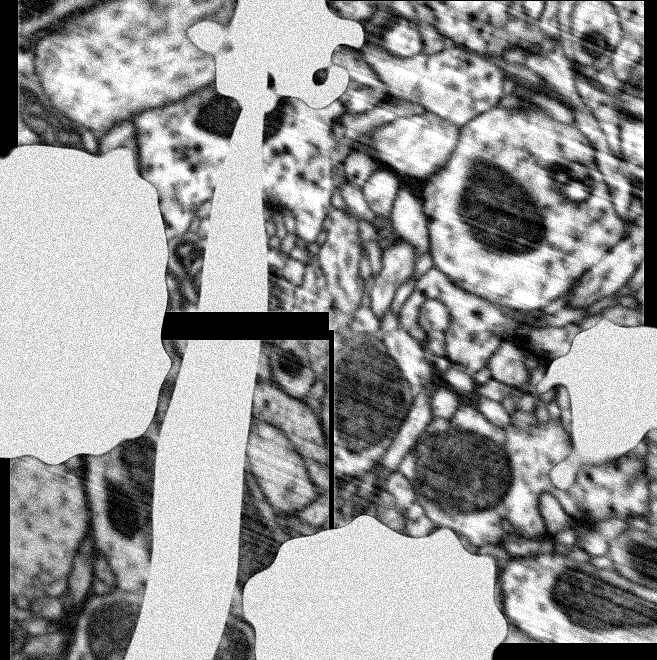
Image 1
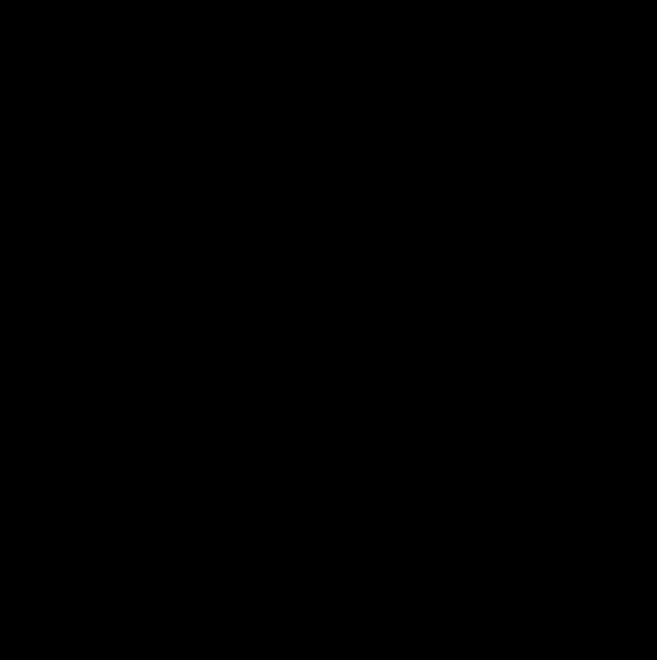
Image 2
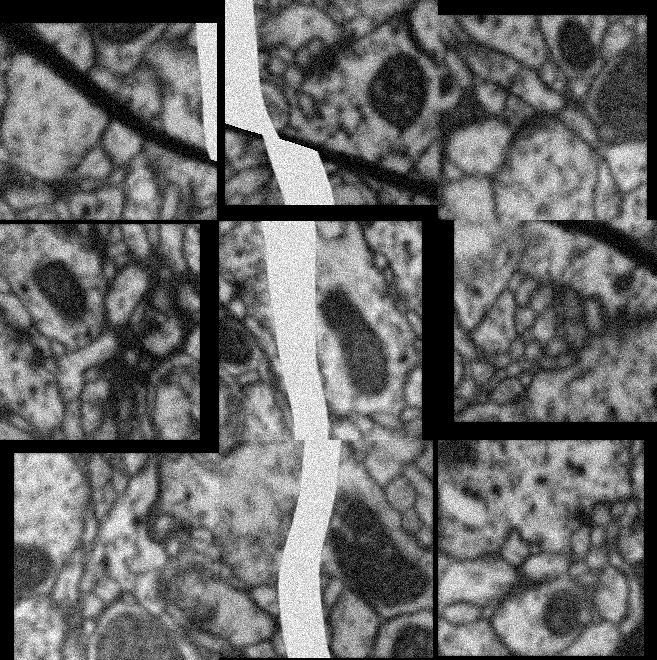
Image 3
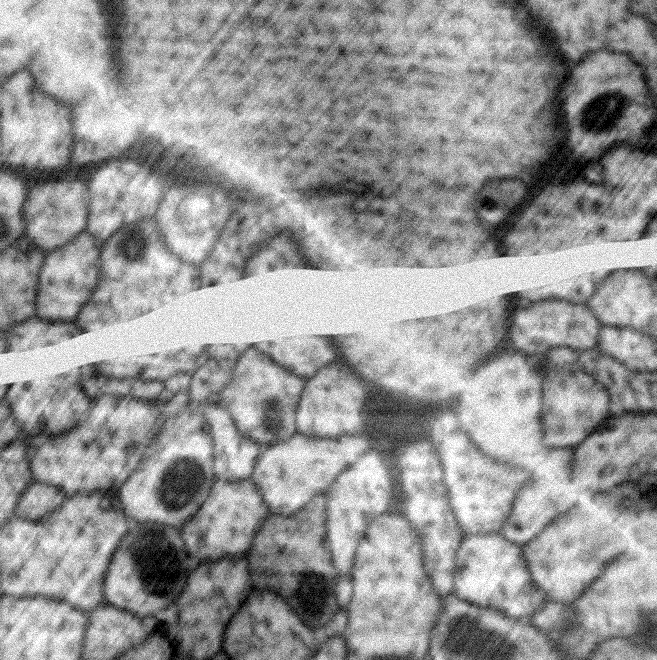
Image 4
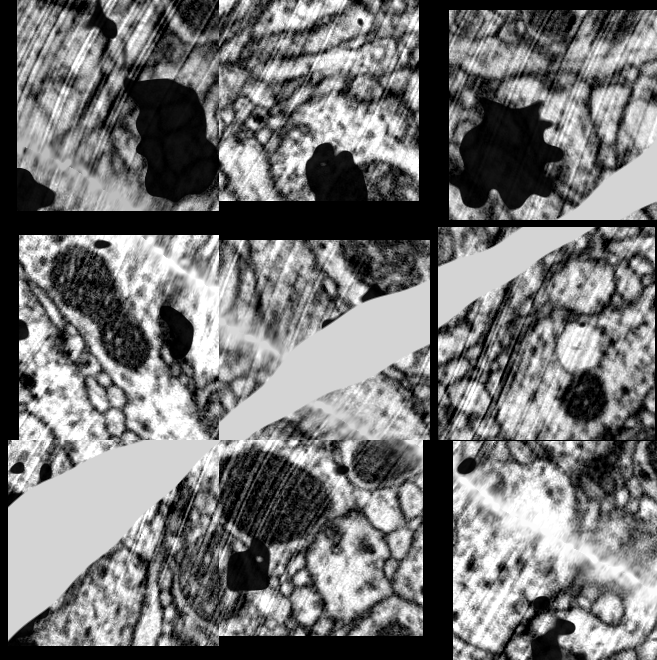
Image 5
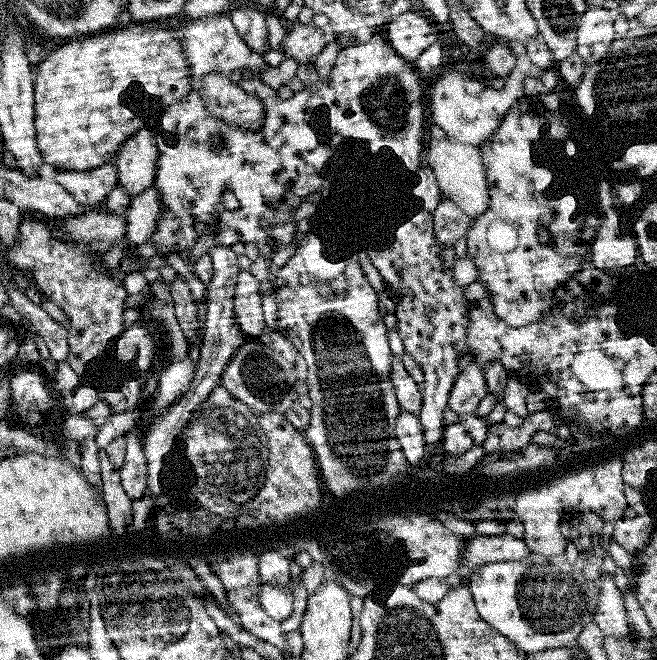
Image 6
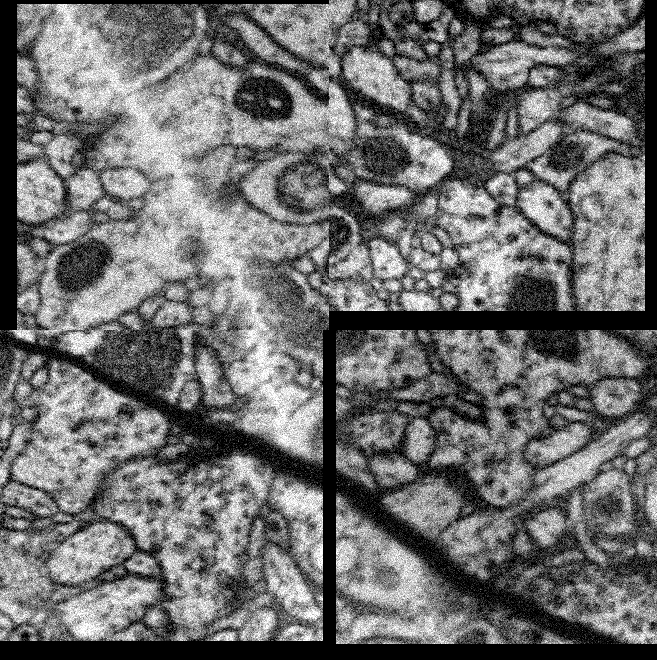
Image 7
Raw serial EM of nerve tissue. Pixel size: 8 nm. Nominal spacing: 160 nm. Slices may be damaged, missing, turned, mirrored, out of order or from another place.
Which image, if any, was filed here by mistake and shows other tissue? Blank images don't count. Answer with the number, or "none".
4

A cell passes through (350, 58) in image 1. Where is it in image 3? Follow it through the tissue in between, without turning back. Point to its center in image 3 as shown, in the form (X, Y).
(186, 78)

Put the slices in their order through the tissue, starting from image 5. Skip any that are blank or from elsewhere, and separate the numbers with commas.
5, 3, 6, 7, 1

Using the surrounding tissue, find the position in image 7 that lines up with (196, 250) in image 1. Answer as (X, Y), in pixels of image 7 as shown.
(412, 228)

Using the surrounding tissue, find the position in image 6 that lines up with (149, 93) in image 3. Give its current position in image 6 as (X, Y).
(188, 52)

